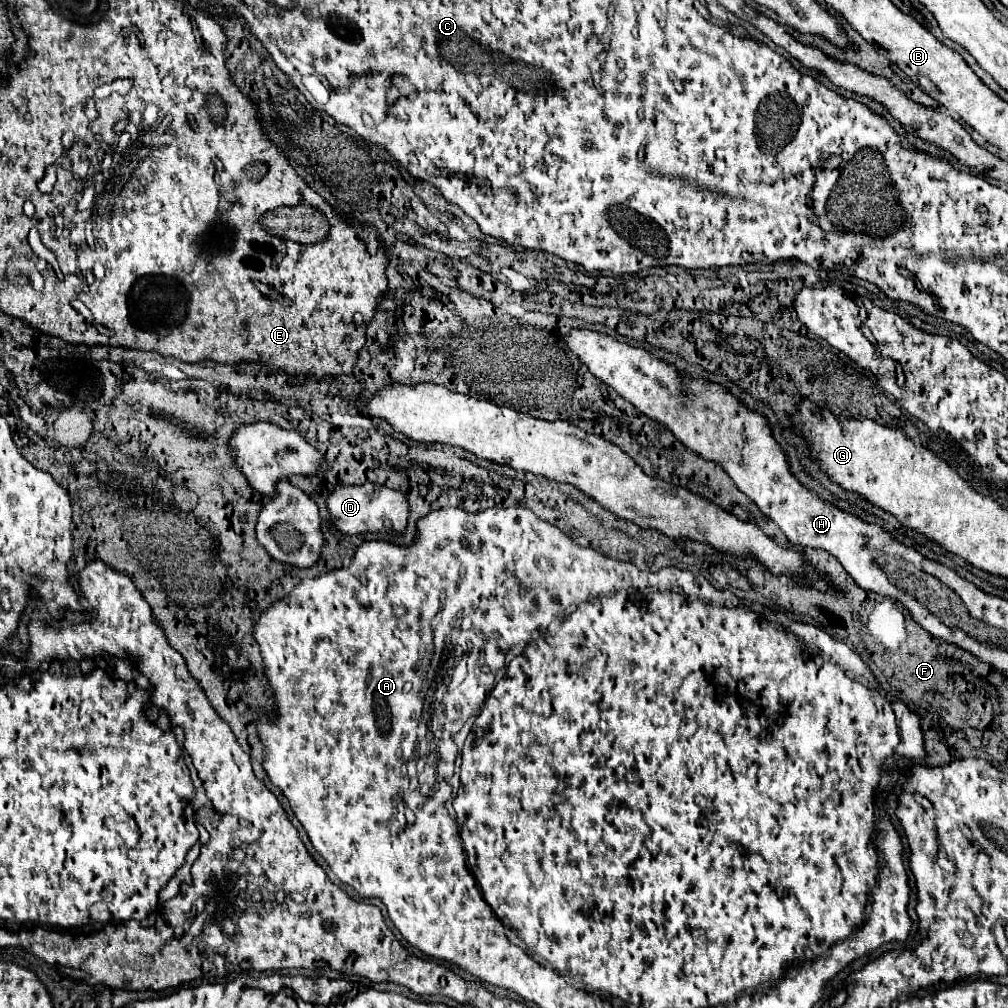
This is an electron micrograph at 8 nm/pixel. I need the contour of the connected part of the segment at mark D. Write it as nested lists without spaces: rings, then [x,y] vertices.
[[[366,482],[362,486],[342,486],[338,484],[326,498],[326,508],[336,530],[342,534],[366,534],[366,532],[404,532],[408,520],[406,498],[382,484]]]

